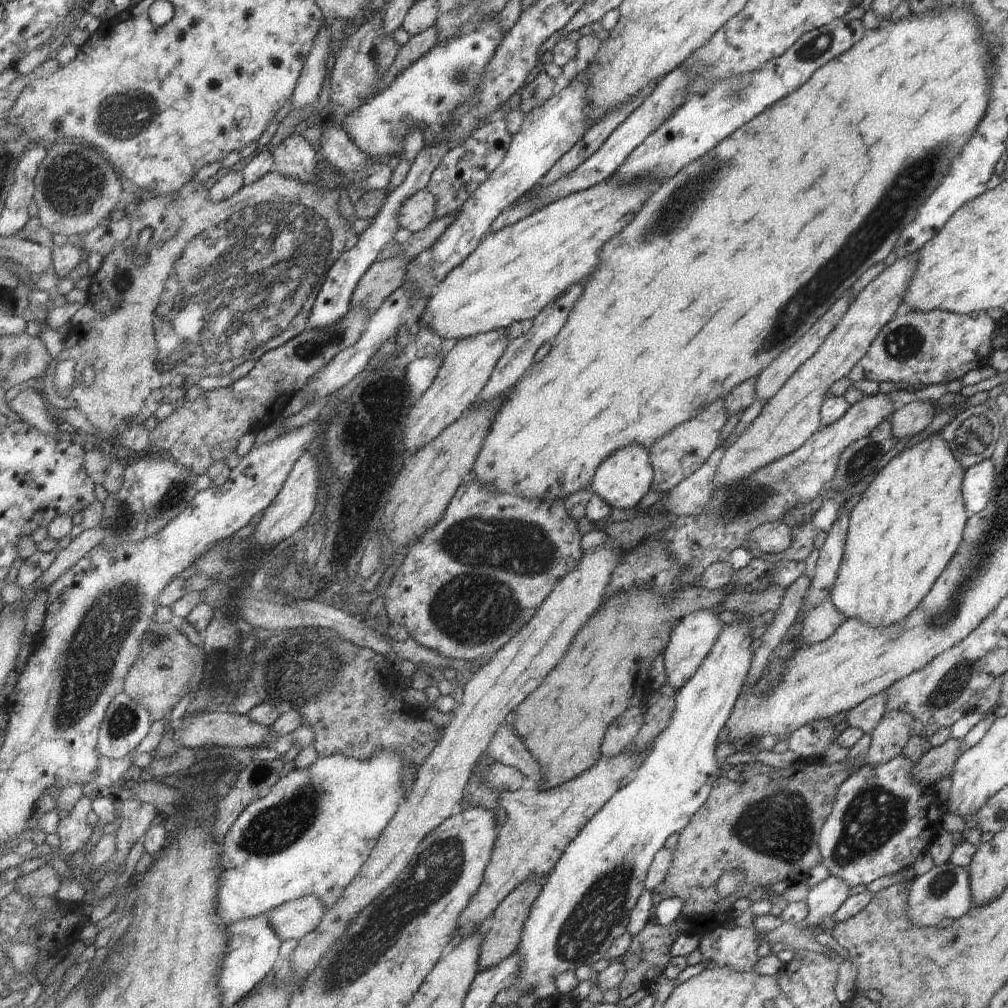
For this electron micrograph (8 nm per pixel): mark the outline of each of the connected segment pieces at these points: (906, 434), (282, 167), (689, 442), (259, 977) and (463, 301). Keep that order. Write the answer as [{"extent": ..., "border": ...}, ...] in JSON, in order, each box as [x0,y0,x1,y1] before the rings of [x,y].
[{"extent":[890,400,935,441],"border":[[[918,400],[907,405],[898,405],[890,414],[891,433],[896,441],[911,439],[926,430],[935,415],[932,400]]]},{"extent":[274,133,319,181],"border":[[[294,133],[274,150],[277,170],[282,174],[303,181],[315,181],[319,152],[302,133]]]},{"extent":[650,398,728,493],"border":[[[724,398],[719,399],[713,405],[710,405],[704,413],[696,417],[694,421],[688,421],[684,425],[680,425],[653,446],[652,450],[650,450],[655,468],[653,490],[668,493],[673,488],[676,488],[680,482],[690,478],[717,449],[720,431],[728,420],[723,400]]]},{"extent":[220,915,284,1006],"border":[[[265,915],[246,919],[227,927],[229,935],[226,956],[221,964],[220,990],[223,992],[223,1005],[234,1006],[242,1002],[260,982],[268,978],[268,974],[276,969],[280,962],[280,948],[284,941],[275,931]]]},{"extent":[409,179,662,346],"border":[[[610,179],[602,184],[593,186],[592,188],[580,191],[570,196],[558,199],[551,205],[544,207],[527,219],[521,220],[516,224],[504,227],[499,231],[491,231],[482,240],[480,246],[463,262],[457,269],[454,269],[449,277],[446,278],[442,284],[438,286],[438,292],[428,300],[426,310],[422,314],[420,321],[410,334],[409,337],[415,338],[417,330],[432,329],[437,331],[443,338],[444,342],[448,346],[454,345],[458,341],[464,341],[468,337],[477,337],[482,333],[489,333],[500,329],[509,329],[515,322],[525,321],[528,319],[534,320],[553,300],[556,300],[561,294],[564,294],[568,289],[572,288],[573,284],[582,283],[584,279],[587,279],[600,265],[601,250],[607,242],[610,242],[619,232],[622,232],[633,220],[638,216],[638,213],[644,208],[644,205],[649,199],[649,194],[655,191],[656,187],[659,187],[662,183],[656,183],[655,181],[639,181],[634,185],[626,185],[621,182],[621,179]]]}]

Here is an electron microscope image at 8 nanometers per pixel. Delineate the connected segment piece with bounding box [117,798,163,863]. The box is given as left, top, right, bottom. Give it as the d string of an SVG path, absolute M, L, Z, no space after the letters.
M134 798L123 804L121 818L117 841L118 863L122 863L127 856L130 856L132 848L141 842L146 832L152 825L162 820L163 816L155 804Z

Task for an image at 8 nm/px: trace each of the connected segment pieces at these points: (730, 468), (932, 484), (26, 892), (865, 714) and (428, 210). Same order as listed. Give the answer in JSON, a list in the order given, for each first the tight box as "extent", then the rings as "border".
[{"extent":[714,254,917,490],"border":[[[912,254],[903,259],[896,259],[892,266],[886,268],[878,277],[870,281],[860,292],[856,300],[847,308],[846,314],[844,314],[839,322],[839,326],[834,327],[834,330],[826,337],[818,352],[812,358],[803,362],[798,367],[798,370],[795,370],[794,374],[790,375],[784,386],[770,400],[767,400],[758,417],[748,426],[741,437],[729,443],[730,448],[723,453],[720,464],[717,466],[714,490],[725,484],[731,484],[734,480],[747,477],[749,474],[762,468],[762,466],[766,466],[766,464],[770,464],[780,457],[786,456],[786,454],[799,452],[801,448],[811,445],[814,434],[823,430],[820,411],[826,399],[828,389],[836,381],[848,376],[850,370],[867,353],[868,347],[872,344],[874,338],[878,336],[882,327],[891,321],[892,314],[896,312],[898,305],[902,303],[901,298],[906,292],[909,280],[913,275],[913,270],[917,265],[915,256],[916,254]]]},{"extent":[829,432,968,627],"border":[[[940,432],[898,453],[870,483],[851,510],[844,554],[829,601],[847,618],[887,627],[906,618],[932,590],[962,542],[968,512],[962,496],[965,469]]]},{"extent":[14,864,62,899],"border":[[[51,864],[32,873],[26,873],[18,879],[18,888],[14,891],[30,899],[54,897],[62,886],[61,876]]]},{"extent":[845,693,887,733],"border":[[[884,693],[870,697],[846,713],[845,720],[850,727],[856,727],[865,733],[871,733],[887,712],[887,697]]]},{"extent":[399,188,438,233],"border":[[[429,188],[410,197],[405,206],[402,205],[399,214],[401,228],[407,228],[413,233],[428,228],[434,220],[438,220],[437,198]]]}]

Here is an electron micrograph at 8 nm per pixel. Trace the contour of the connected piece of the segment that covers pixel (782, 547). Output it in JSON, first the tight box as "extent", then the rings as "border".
{"extent":[750,521,792,555],"border":[[[778,521],[757,526],[750,538],[757,548],[771,555],[786,552],[792,544],[791,528]]]}

